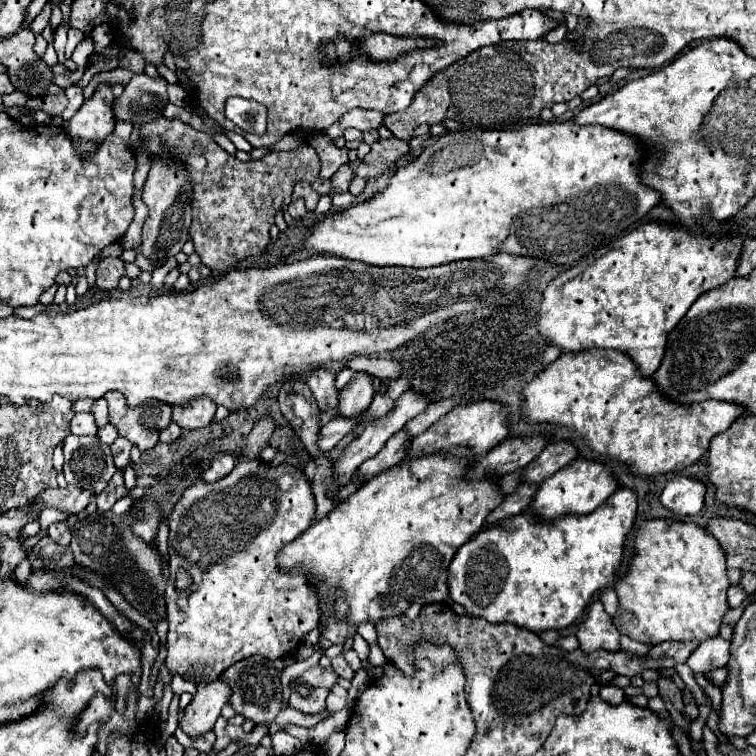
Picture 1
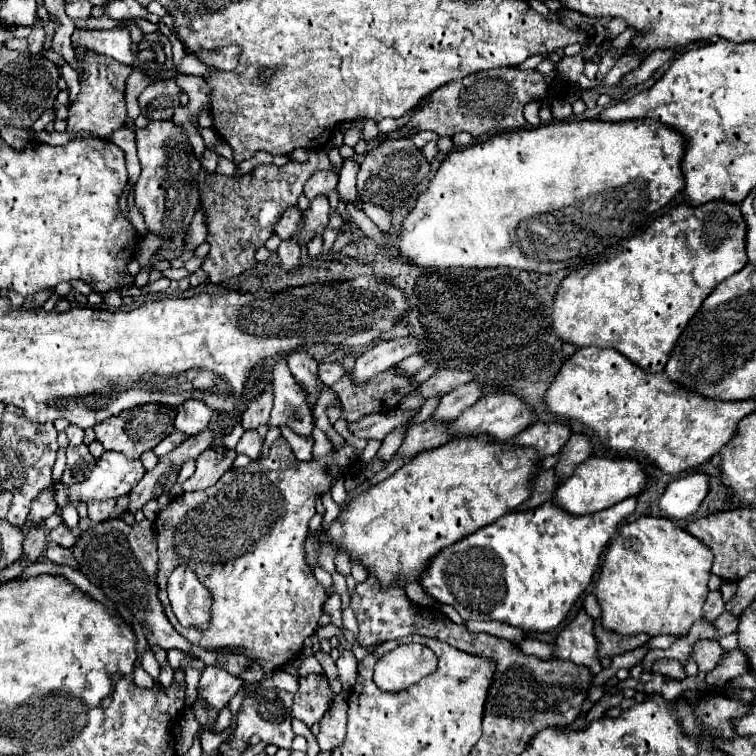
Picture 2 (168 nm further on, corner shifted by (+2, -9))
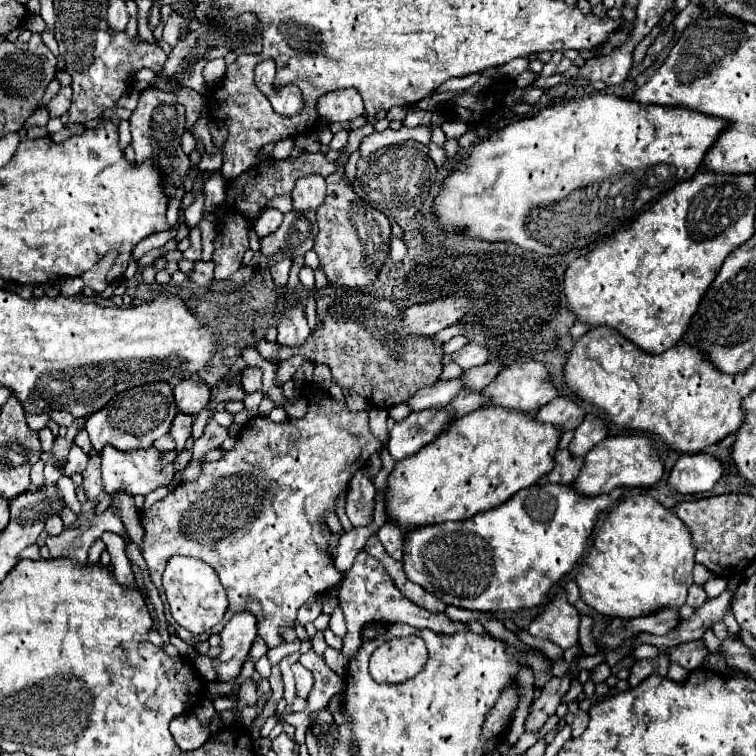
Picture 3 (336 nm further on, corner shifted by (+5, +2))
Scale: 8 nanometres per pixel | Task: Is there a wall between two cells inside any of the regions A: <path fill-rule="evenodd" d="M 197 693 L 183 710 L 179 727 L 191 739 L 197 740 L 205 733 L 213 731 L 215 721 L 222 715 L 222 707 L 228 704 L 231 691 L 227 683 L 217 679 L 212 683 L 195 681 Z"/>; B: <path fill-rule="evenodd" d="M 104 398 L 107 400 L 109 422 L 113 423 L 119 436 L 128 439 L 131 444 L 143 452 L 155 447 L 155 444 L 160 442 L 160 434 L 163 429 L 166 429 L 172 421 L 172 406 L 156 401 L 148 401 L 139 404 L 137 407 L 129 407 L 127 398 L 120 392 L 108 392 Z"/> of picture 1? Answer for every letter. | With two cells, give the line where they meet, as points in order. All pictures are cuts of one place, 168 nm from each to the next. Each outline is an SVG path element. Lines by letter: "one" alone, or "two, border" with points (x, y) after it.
A: one
B: one

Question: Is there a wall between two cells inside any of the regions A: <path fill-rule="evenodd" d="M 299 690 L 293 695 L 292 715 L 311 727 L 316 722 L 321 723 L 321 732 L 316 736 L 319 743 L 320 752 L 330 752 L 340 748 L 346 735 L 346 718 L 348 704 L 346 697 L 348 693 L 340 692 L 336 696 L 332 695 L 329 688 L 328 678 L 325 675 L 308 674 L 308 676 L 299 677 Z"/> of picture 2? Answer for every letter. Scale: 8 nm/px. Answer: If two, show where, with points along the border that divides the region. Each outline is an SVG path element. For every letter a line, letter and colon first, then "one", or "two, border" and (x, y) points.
A: two, border (333, 696), (328, 710), (320, 720)

